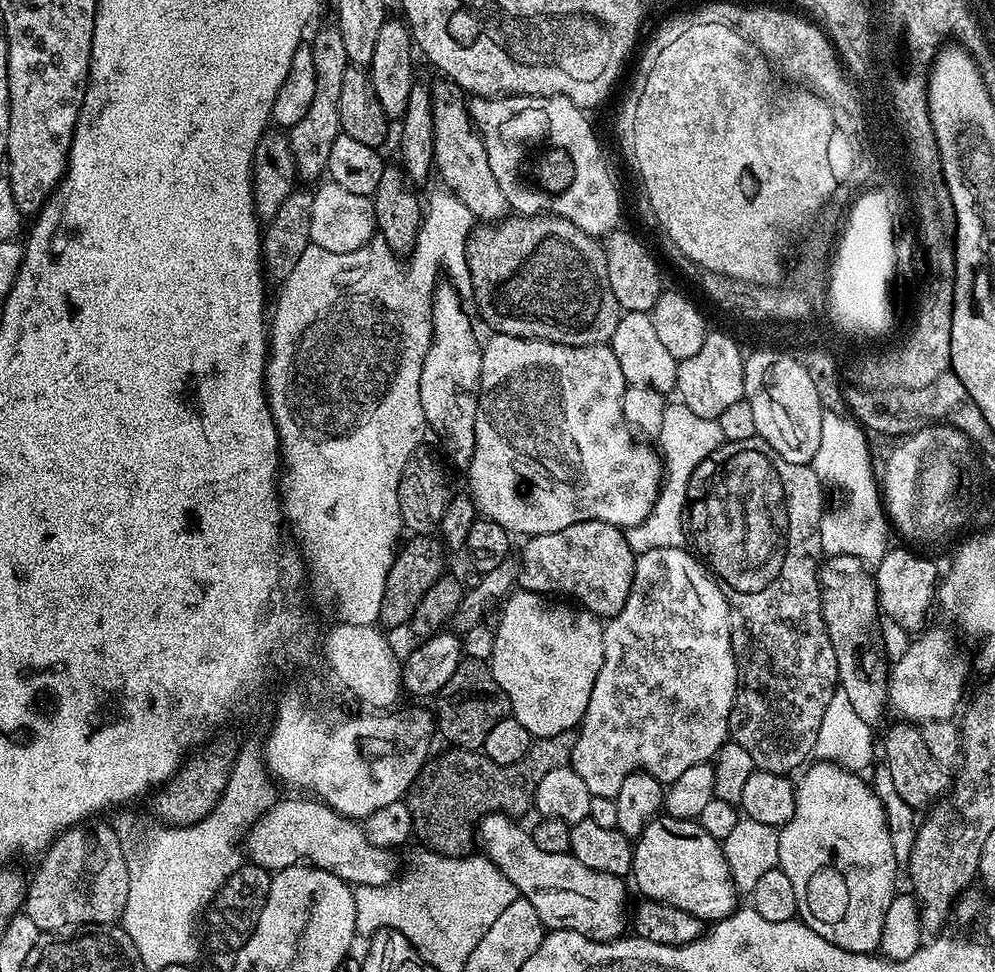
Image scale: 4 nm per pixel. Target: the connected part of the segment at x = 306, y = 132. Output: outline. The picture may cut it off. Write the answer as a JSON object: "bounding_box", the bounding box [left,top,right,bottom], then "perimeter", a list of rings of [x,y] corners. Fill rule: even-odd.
{"bounding_box":[288,26,349,181],"perimeter":[[[335,26],[320,28],[316,37],[310,40],[314,54],[314,102],[310,110],[306,110],[306,118],[295,124],[290,130],[288,142],[292,147],[297,177],[302,181],[319,181],[325,175],[330,158],[330,146],[334,146],[334,138],[342,135],[338,118],[338,98],[342,91],[342,74],[349,68],[346,58],[346,46],[342,46],[342,34]]]}

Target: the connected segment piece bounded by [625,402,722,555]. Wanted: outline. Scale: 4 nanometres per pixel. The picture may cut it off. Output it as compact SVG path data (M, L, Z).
M683 402L667 403L663 410L662 426L656 433L658 452L661 457L662 474L660 493L656 497L651 514L643 523L627 529L625 536L635 554L648 553L654 549L684 548L688 542L687 505L688 484L699 471L699 466L721 445L720 426L717 419L699 418Z

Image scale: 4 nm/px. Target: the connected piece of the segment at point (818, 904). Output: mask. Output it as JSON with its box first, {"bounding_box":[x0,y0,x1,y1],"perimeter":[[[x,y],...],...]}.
{"bounding_box":[778,762,898,954],"perimeter":[[[816,762],[816,765],[805,767],[802,775],[804,777],[799,781],[795,781],[794,787],[796,797],[794,798],[794,814],[790,818],[790,822],[786,822],[783,828],[779,829],[780,837],[778,838],[778,858],[780,859],[778,868],[786,874],[786,878],[790,880],[790,886],[794,890],[794,898],[796,899],[796,910],[799,919],[807,928],[814,930],[814,934],[818,934],[822,938],[826,938],[826,942],[830,942],[834,947],[841,948],[847,952],[863,952],[872,954],[880,947],[880,939],[882,938],[882,922],[886,910],[890,906],[896,888],[896,871],[898,865],[895,860],[893,847],[890,844],[890,833],[887,830],[887,818],[884,813],[882,802],[876,797],[873,785],[863,780],[864,776],[857,774],[855,771],[841,767],[837,763]]]}

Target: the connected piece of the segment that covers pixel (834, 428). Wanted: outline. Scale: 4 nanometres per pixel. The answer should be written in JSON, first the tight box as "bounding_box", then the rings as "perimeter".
{"bounding_box":[811,412,890,562],"perimeter":[[[825,412],[822,438],[818,438],[818,454],[814,454],[811,465],[827,487],[829,484],[844,492],[844,508],[825,511],[820,518],[820,547],[829,557],[853,556],[861,562],[878,562],[890,547],[890,521],[877,473],[872,473],[867,438],[865,429],[856,420],[844,414]]]}

